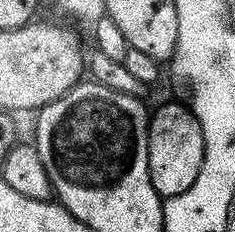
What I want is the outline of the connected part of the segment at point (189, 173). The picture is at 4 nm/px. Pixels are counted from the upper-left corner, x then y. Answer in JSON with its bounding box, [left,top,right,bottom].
[149,102,204,199]

